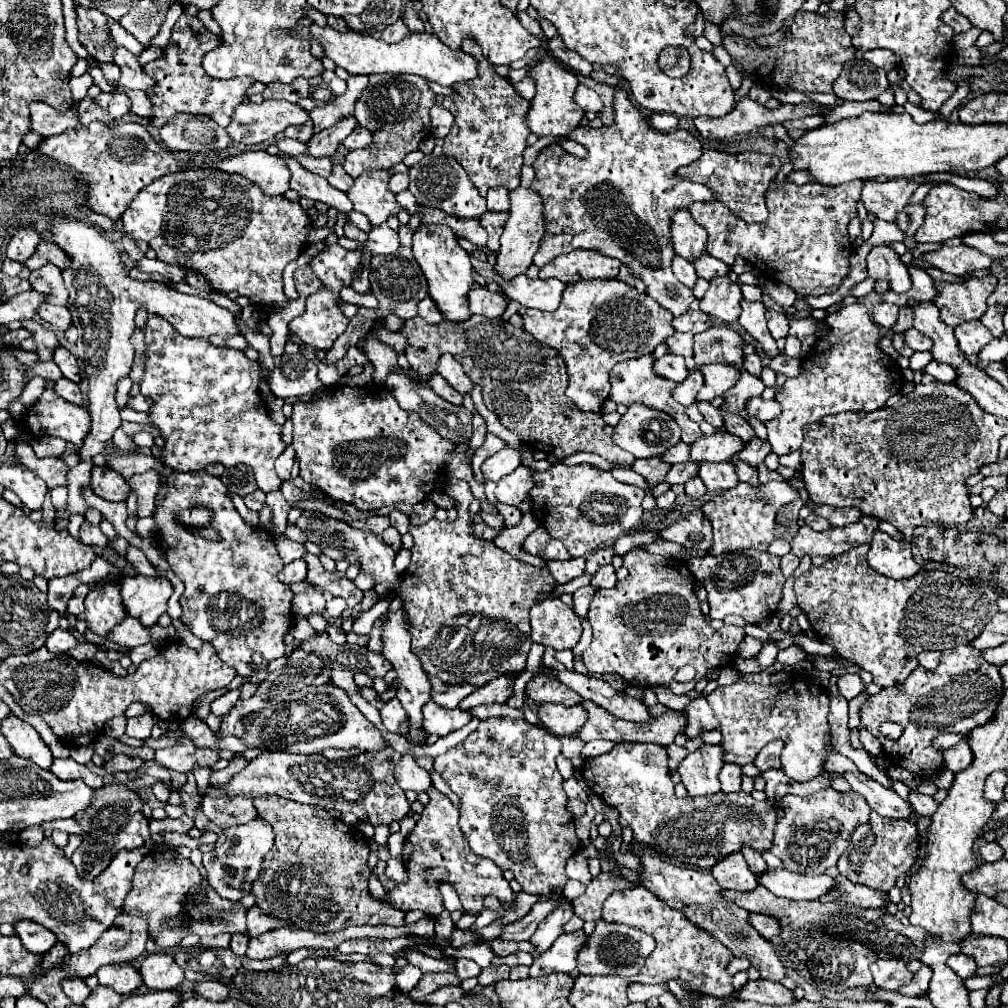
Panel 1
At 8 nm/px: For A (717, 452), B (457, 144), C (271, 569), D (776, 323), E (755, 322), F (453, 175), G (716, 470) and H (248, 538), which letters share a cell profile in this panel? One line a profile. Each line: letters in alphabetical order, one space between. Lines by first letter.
A
B
C H
D
E
F
G

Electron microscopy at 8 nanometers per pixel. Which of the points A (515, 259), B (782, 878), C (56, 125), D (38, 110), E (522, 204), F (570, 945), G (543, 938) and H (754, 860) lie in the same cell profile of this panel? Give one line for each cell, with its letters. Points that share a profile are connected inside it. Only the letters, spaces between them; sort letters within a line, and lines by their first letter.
A E
B
C D
F
G
H

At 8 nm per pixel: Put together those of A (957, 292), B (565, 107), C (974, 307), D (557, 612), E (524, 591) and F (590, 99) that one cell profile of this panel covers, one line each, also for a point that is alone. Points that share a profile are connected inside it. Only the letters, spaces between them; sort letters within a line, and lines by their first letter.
A C
B
D
E
F

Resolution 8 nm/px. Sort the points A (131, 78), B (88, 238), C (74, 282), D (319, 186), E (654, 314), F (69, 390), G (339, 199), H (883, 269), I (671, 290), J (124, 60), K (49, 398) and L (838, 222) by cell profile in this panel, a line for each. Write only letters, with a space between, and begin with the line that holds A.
A J
B C
D G
E
F
H
I
K
L

